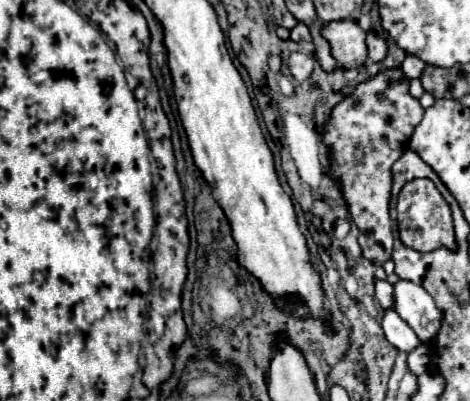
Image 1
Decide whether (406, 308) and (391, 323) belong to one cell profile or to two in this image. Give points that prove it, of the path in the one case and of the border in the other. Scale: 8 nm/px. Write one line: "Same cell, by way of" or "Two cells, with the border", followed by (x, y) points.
Two cells, with the border (393, 308), (396, 314), (414, 330), (421, 343)

